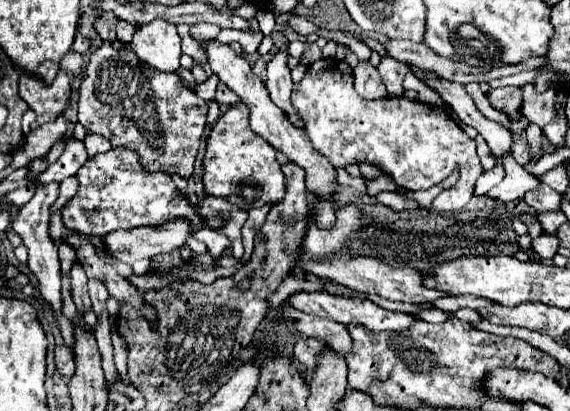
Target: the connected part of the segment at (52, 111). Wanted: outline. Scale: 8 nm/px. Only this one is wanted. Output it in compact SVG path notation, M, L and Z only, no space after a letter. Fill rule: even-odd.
M59 71L53 81L53 87L49 87L43 81L37 81L37 77L21 73L19 95L29 105L29 109L35 111L39 125L55 121L69 107L71 85L67 79L69 77Z

